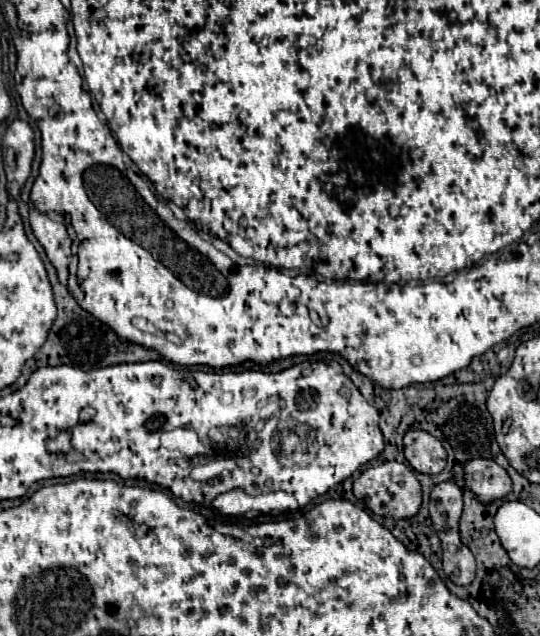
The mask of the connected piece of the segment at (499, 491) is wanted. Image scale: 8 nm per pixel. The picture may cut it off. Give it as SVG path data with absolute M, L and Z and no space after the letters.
M471 459L463 465L463 471L467 489L485 505L507 497L511 491L511 477L491 459Z

